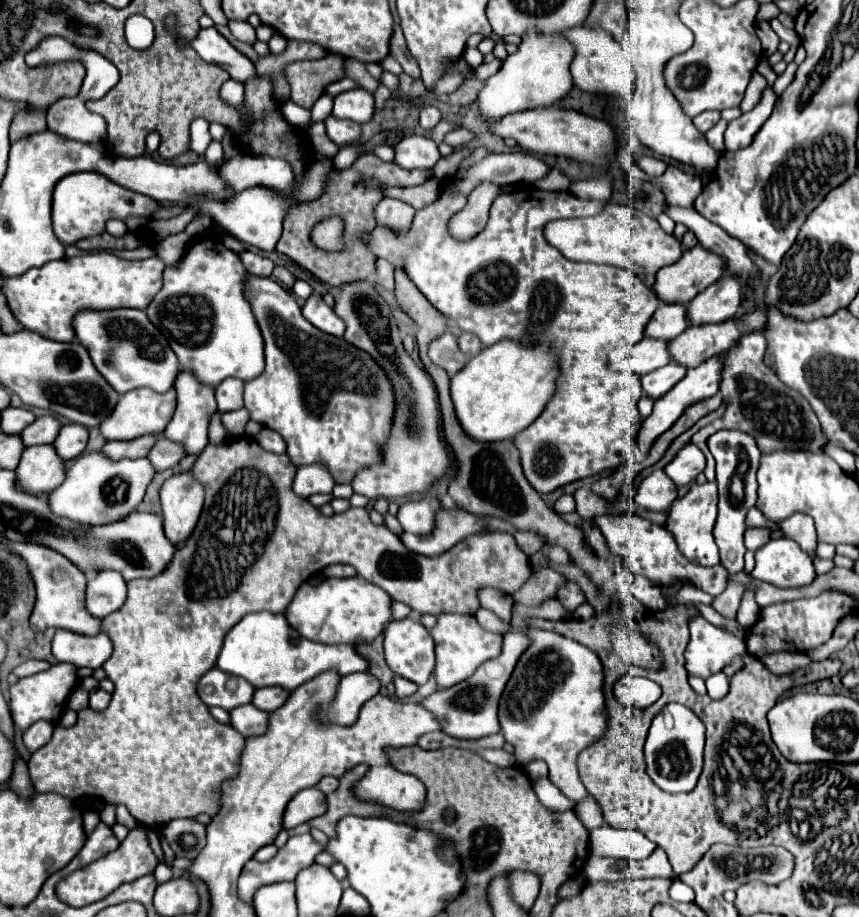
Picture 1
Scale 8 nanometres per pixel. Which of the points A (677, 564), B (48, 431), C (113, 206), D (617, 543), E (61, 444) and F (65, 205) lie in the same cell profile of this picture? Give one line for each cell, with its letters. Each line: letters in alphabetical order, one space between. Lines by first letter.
A D
B
C F
E

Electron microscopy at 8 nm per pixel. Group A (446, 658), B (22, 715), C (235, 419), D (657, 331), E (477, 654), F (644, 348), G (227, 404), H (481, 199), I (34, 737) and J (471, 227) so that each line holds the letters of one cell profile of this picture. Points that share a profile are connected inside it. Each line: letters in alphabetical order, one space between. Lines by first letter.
A E
B
C
D
F
G
H J
I

